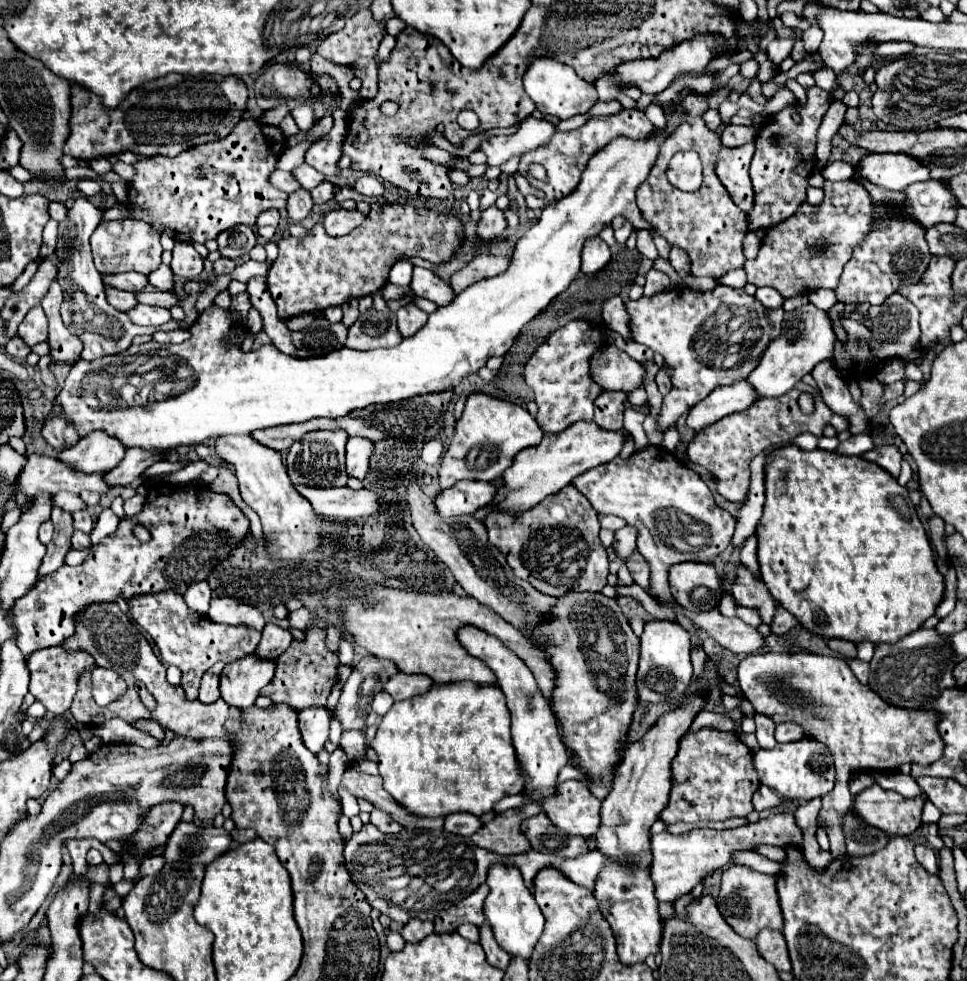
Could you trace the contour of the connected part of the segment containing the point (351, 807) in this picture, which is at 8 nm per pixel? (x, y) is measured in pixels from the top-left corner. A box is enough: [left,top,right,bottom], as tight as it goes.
[338,787,360,817]

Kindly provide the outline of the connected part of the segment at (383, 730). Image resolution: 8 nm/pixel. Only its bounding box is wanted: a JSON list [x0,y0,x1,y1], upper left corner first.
[370,681,524,819]

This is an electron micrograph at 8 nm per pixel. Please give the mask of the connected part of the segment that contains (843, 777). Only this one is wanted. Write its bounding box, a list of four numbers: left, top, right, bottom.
[738,653,944,859]

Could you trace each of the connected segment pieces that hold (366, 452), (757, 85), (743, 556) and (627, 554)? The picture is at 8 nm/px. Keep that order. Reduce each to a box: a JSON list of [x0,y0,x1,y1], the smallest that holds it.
[[346,437,374,479],[748,77,768,105],[738,535,758,573],[612,525,636,563]]

